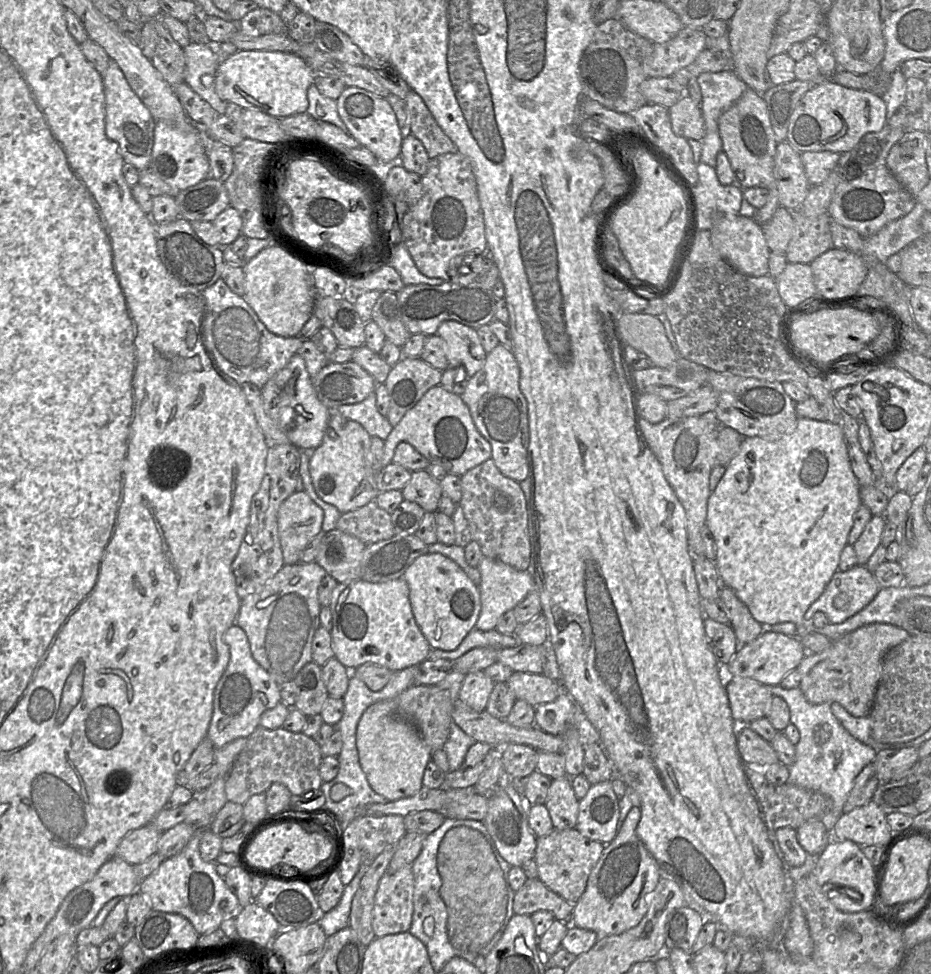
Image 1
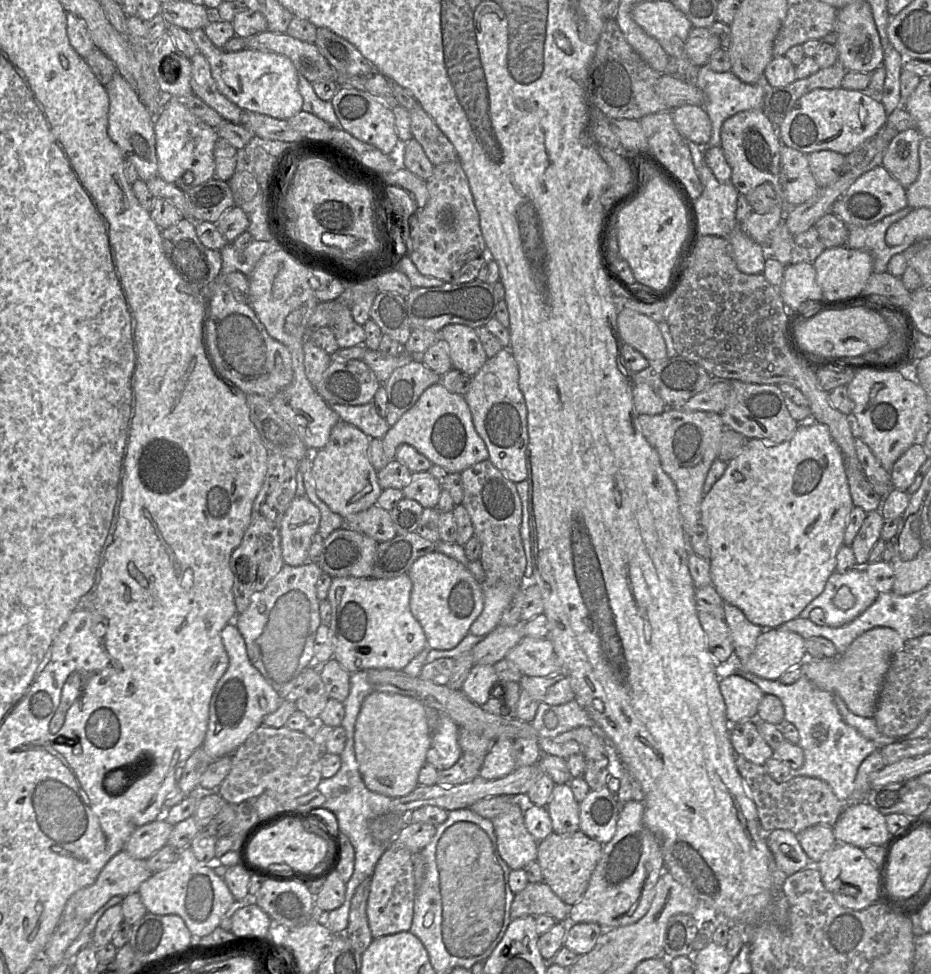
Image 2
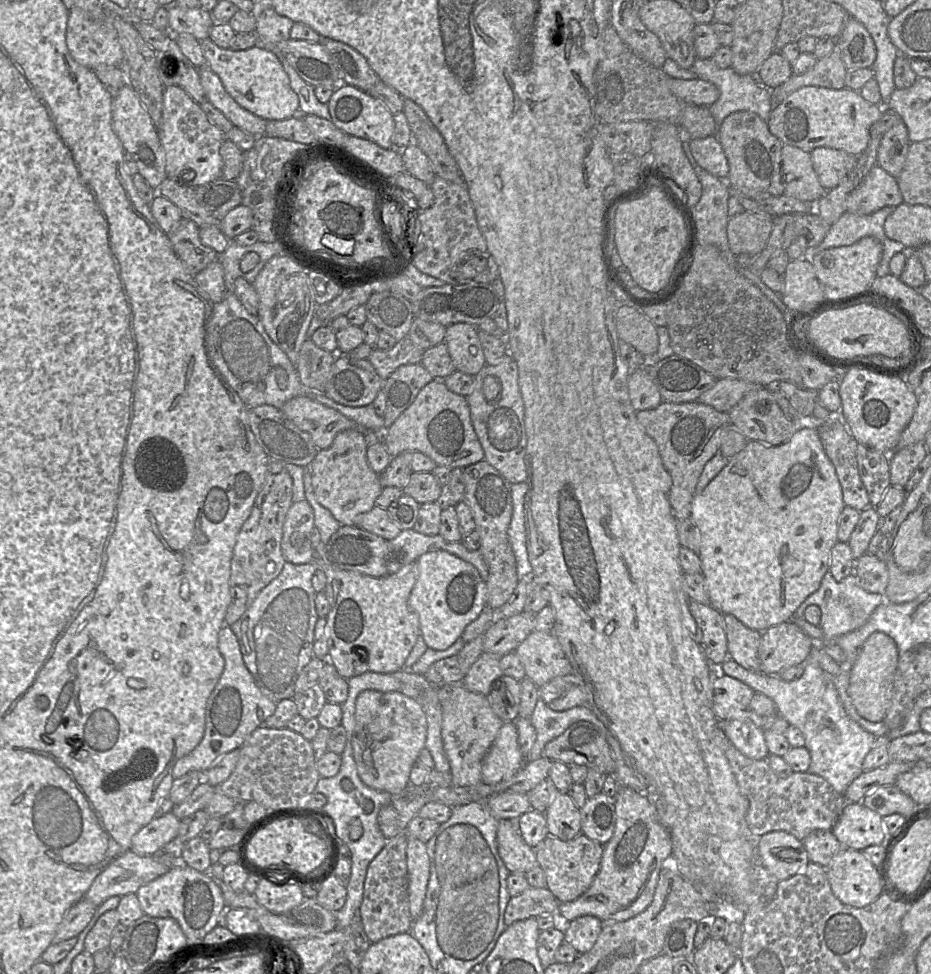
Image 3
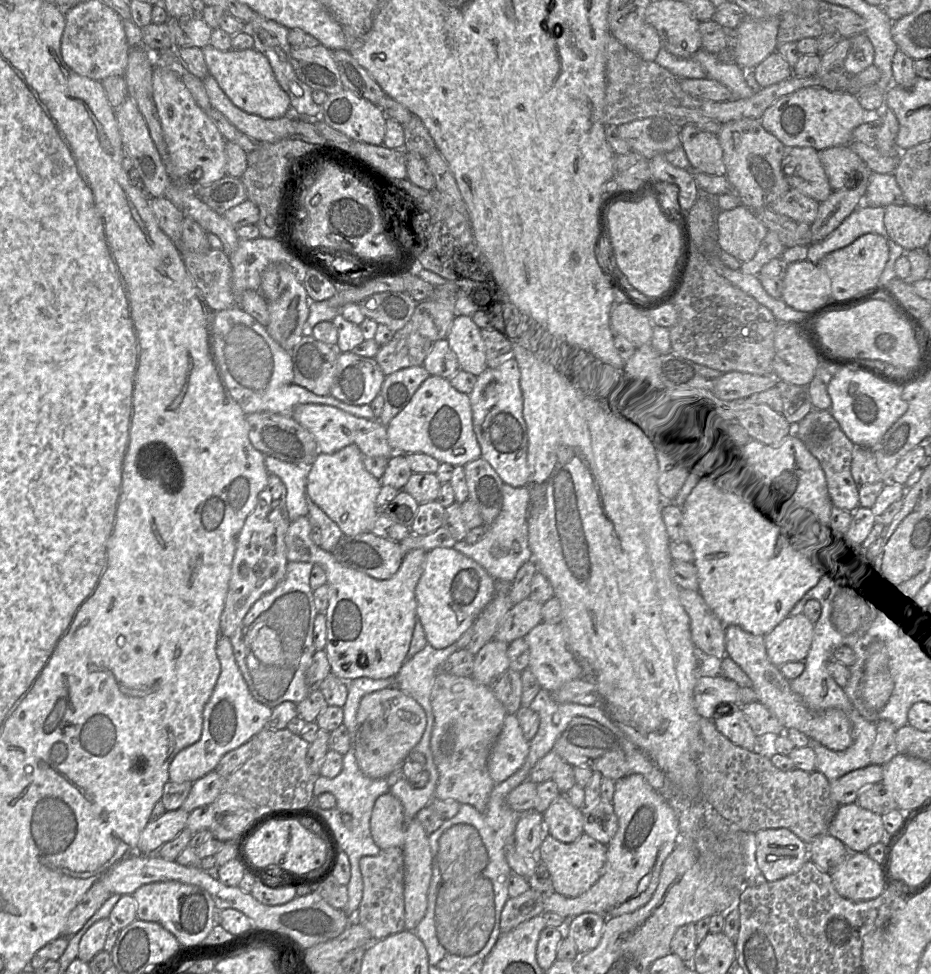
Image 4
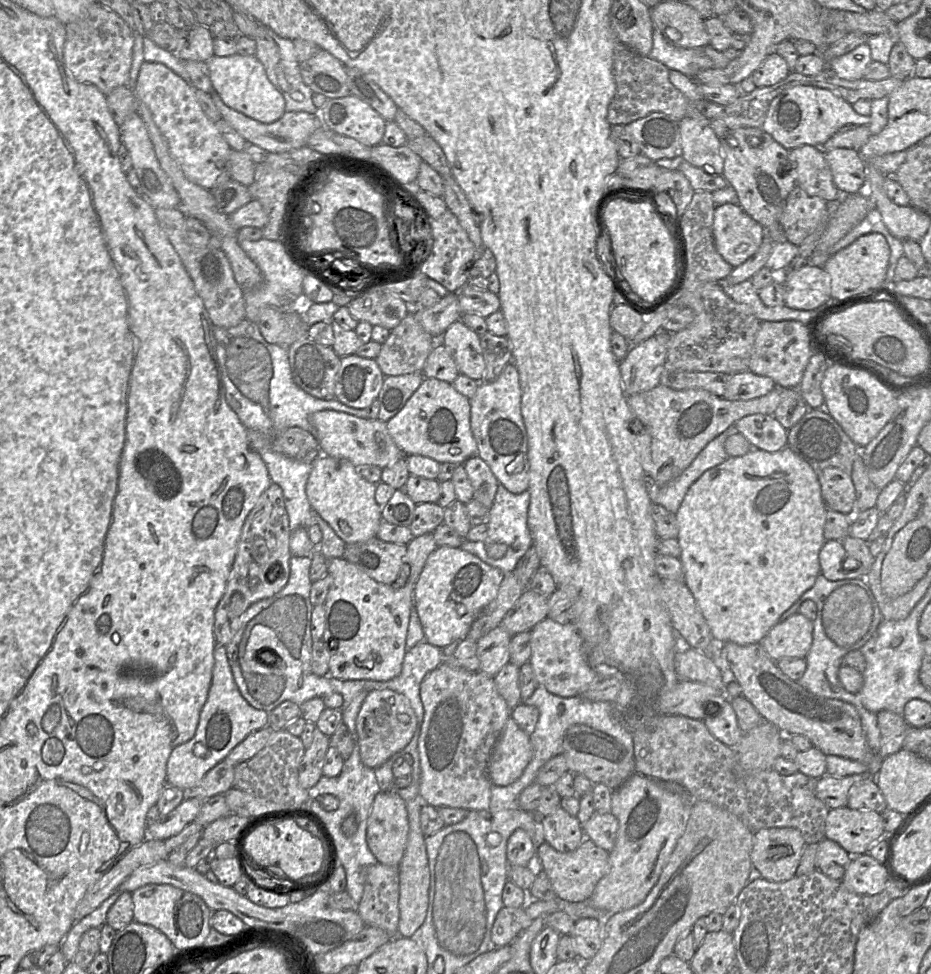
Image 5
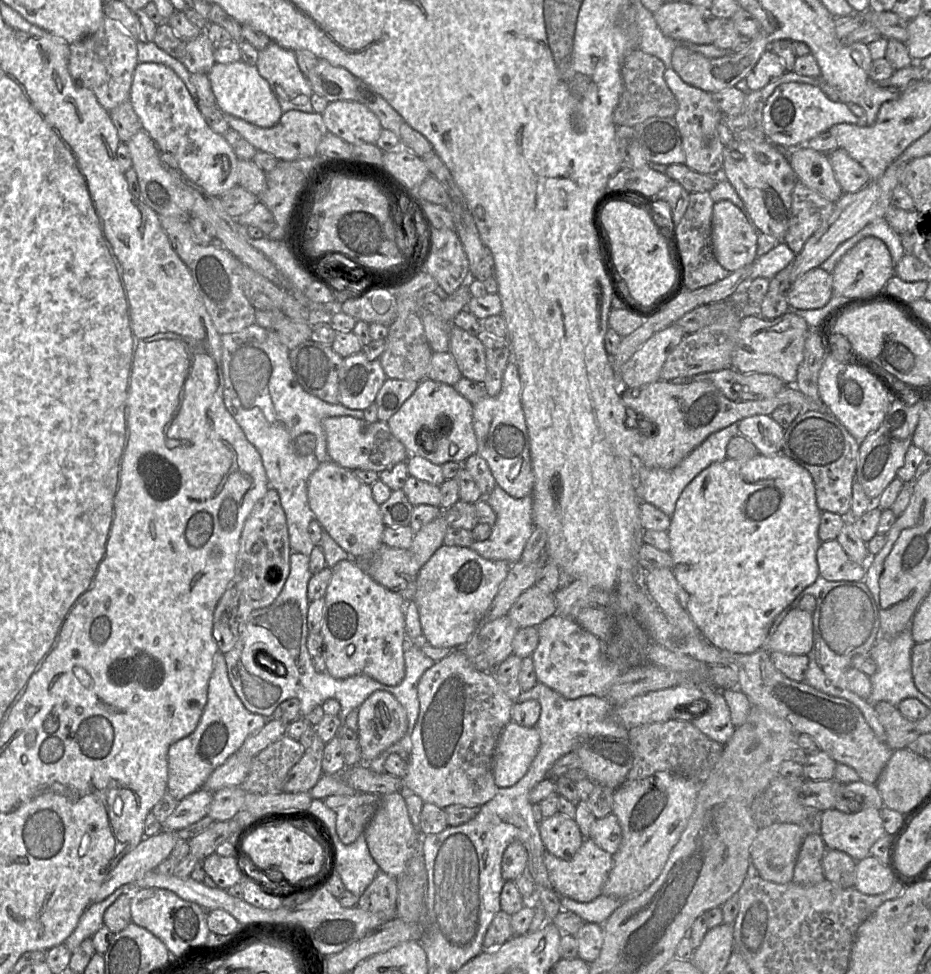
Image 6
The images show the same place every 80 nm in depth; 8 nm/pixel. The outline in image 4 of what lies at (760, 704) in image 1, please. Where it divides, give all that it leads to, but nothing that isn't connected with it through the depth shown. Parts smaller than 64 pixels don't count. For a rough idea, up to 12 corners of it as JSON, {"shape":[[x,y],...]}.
{"shape":[[721,675],[699,677],[694,704],[714,720],[739,703],[739,686]]}

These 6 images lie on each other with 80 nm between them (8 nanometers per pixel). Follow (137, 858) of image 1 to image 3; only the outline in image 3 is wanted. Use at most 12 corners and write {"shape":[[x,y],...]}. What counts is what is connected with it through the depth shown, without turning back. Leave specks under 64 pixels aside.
{"shape":[[172,812],[133,836],[131,851],[152,856],[178,837]]}

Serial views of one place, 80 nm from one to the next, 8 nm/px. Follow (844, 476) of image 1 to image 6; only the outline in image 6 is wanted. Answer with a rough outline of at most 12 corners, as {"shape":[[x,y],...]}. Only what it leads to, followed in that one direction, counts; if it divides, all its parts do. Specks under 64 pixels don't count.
{"shape":[[784,455],[682,491],[672,573],[701,635],[765,648],[819,574],[822,511]]}

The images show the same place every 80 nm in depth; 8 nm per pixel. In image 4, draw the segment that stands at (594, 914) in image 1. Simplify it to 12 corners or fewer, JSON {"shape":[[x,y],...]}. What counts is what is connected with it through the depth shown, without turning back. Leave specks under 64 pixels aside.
{"shape":[[640,774],[616,781],[601,876],[545,912],[613,918],[652,898],[680,838]]}

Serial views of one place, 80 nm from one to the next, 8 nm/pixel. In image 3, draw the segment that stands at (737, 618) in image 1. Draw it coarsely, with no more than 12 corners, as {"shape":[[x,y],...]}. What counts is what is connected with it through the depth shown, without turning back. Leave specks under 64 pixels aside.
{"shape":[[723,615],[728,658],[760,672],[762,632]]}

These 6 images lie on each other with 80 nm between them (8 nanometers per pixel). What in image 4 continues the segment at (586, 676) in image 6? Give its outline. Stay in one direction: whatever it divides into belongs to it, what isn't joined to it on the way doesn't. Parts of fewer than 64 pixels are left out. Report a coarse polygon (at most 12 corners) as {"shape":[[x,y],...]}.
{"shape":[[544,621],[524,637],[528,668],[553,692],[583,678],[562,624]]}

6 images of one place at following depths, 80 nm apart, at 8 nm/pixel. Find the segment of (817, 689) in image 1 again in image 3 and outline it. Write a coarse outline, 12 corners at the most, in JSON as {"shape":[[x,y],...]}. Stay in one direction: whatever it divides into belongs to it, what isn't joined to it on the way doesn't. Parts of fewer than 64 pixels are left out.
{"shape":[[883,632],[865,641],[848,694],[858,714],[883,721],[899,653]]}

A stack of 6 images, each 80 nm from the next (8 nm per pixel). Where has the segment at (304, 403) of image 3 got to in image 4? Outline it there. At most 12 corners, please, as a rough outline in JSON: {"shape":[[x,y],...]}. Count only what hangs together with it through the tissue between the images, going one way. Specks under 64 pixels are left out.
{"shape":[[299,404],[291,416],[319,453],[355,444],[390,458],[387,426],[333,406]]}

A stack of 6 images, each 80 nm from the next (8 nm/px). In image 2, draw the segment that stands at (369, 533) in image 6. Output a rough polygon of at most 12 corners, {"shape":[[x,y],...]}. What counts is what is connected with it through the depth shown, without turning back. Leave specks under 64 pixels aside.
{"shape":[[339,420],[312,450],[316,494],[343,518],[377,504],[370,439]]}

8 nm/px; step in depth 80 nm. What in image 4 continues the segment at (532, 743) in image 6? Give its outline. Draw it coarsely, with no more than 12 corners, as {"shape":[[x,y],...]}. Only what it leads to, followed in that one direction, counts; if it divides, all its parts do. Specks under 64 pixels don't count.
{"shape":[[507,714],[488,761],[500,784],[516,773],[528,753],[516,716]]}

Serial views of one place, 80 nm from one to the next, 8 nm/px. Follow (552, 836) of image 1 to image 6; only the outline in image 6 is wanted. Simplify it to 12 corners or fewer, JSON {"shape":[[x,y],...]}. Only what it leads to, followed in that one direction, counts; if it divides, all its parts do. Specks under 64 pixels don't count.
{"shape":[[590,838],[571,859],[545,851],[559,897],[590,902],[602,894],[613,856]]}

